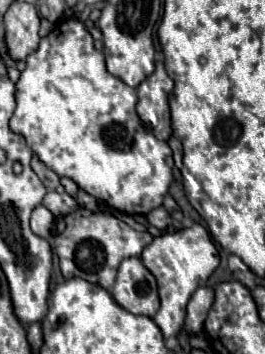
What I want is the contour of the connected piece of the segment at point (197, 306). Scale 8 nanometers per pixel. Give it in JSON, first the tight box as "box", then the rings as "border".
{"box":[184,287,214,335],"border":[[[200,287],[190,297],[188,315],[186,315],[186,323],[184,323],[184,329],[188,335],[198,335],[202,331],[202,323],[206,319],[208,307],[212,305],[212,299],[214,299],[214,291],[210,287]]]}

